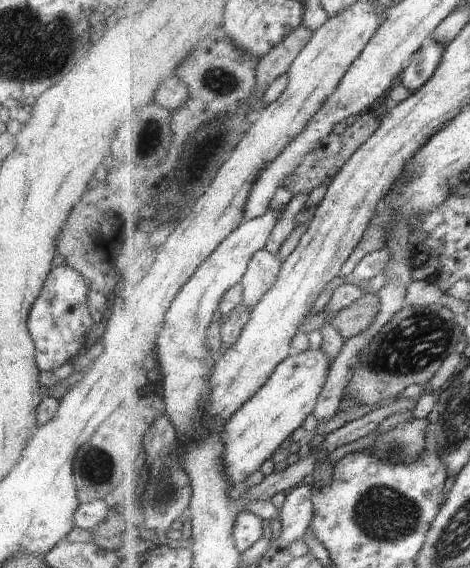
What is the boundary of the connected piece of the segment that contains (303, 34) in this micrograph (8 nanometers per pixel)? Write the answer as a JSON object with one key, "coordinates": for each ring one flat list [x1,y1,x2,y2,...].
{"coordinates":[[301,27,284,40,279,47,260,59,257,69,257,86,266,90,278,78,288,75,292,64,311,42,312,36,314,36,314,32,310,28]]}

